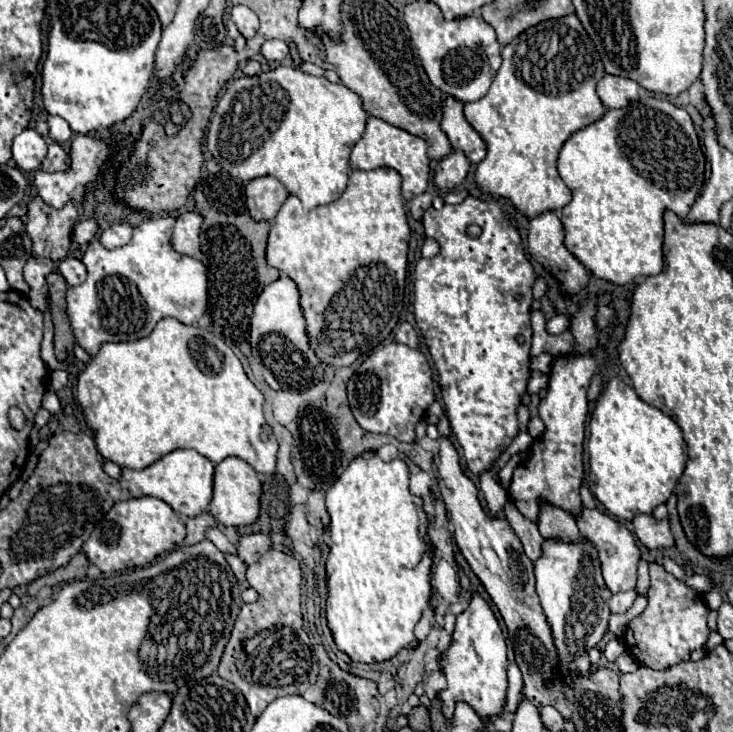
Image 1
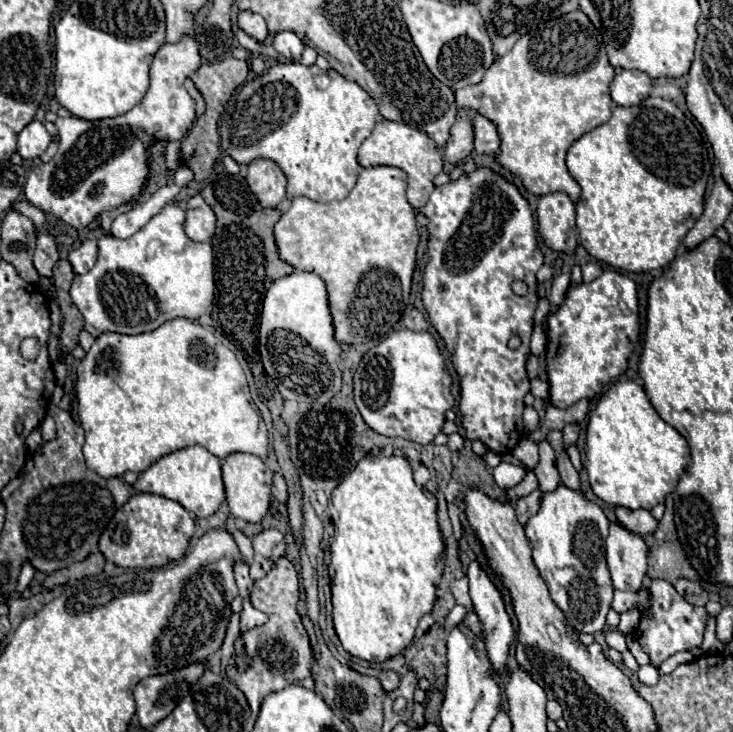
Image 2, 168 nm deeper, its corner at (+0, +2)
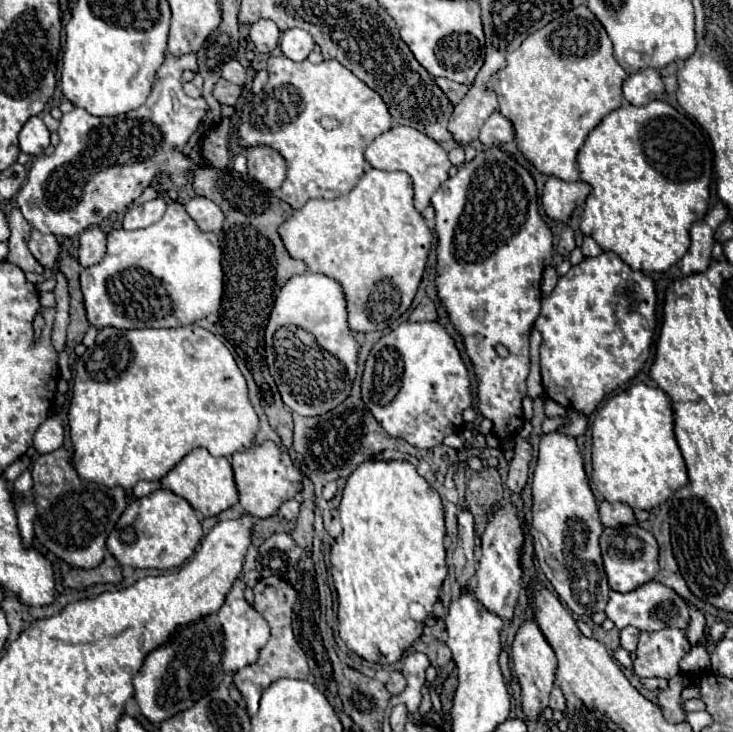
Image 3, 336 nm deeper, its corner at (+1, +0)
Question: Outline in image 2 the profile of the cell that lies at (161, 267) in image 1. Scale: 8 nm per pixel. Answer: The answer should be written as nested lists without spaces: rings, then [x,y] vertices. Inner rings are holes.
[[[166,205],[156,217],[152,217],[140,231],[136,231],[128,239],[118,239],[112,235],[102,235],[98,239],[98,261],[96,265],[84,273],[76,275],[72,281],[72,301],[84,315],[84,329],[90,335],[98,337],[104,331],[138,335],[146,331],[154,331],[166,321],[186,317],[198,319],[204,313],[210,313],[214,301],[214,253],[210,243],[196,243],[184,233],[186,213],[178,205]]]

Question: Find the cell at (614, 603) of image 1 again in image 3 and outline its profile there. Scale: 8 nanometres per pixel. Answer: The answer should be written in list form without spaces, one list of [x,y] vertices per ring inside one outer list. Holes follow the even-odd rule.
[[[657,581],[643,583],[635,591],[629,591],[629,593],[611,591],[605,613],[615,623],[617,629],[625,629],[625,627],[633,625],[639,631],[659,631],[663,627],[687,627],[687,623],[689,623],[687,603],[673,589],[669,589]]]

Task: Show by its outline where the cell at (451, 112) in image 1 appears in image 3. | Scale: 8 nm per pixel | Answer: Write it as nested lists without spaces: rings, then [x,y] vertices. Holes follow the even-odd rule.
[[[495,111],[495,113],[485,121],[485,125],[481,127],[479,141],[481,141],[485,147],[499,147],[499,145],[503,145],[503,143],[513,141],[513,127],[511,127],[509,119],[505,119],[499,111]]]

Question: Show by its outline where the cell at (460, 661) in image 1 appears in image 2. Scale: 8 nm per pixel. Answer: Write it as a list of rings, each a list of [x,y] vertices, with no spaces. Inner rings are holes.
[[[472,561],[468,567],[468,581],[470,581],[470,597],[474,603],[474,611],[482,623],[482,631],[484,631],[484,643],[488,649],[488,659],[492,661],[492,669],[496,673],[504,671],[506,665],[506,657],[508,657],[508,647],[514,641],[514,627],[510,621],[510,615],[506,613],[506,605],[504,605],[504,597],[500,593],[500,589],[492,583],[492,579],[488,577],[488,573],[480,567],[478,561]]]

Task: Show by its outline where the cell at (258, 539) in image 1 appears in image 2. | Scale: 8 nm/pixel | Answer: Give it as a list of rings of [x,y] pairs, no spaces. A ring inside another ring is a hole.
[[[266,529],[260,535],[256,535],[252,539],[254,545],[254,563],[250,567],[250,575],[252,579],[260,579],[264,577],[264,573],[268,573],[268,569],[272,569],[272,565],[286,555],[286,541],[284,535],[276,529]]]

